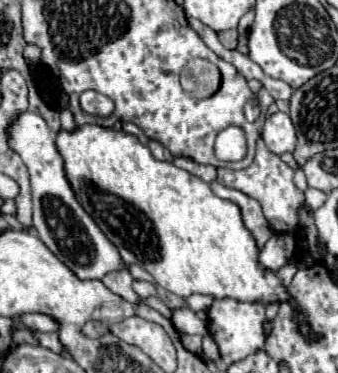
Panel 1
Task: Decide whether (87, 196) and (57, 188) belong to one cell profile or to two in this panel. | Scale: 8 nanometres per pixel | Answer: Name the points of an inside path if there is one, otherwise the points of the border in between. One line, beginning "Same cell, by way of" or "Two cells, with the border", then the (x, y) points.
Two cells, with the border (54, 134), (55, 145), (64, 161), (64, 176), (67, 178), (72, 192), (75, 192), (76, 200), (113, 245)

